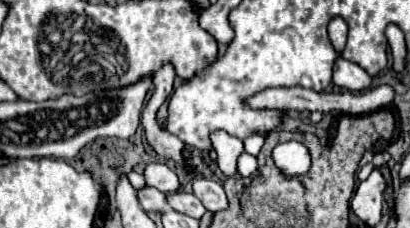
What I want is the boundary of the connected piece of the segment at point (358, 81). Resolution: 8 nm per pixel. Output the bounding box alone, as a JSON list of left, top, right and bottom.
[333,57,371,93]

